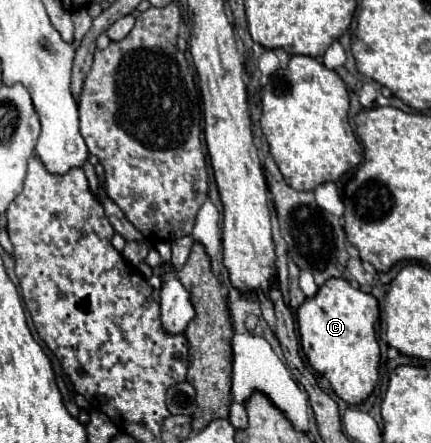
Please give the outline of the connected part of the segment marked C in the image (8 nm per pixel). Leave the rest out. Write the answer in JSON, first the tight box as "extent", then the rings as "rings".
{"extent":[297,279,380,405],"rings":[[[329,279],[329,281],[317,291],[315,297],[305,299],[305,303],[297,309],[297,321],[299,321],[301,347],[303,347],[303,353],[305,353],[307,361],[309,361],[309,365],[311,365],[317,373],[321,373],[321,375],[331,383],[331,389],[337,393],[339,399],[343,399],[343,401],[349,403],[349,405],[359,405],[359,403],[363,403],[363,401],[373,393],[373,389],[375,389],[375,385],[377,385],[377,381],[379,381],[380,347],[377,342],[377,335],[375,335],[375,324],[379,321],[379,303],[377,303],[377,299],[375,299],[371,293],[363,293],[361,289],[353,289],[353,287],[349,285],[349,281],[345,281],[345,279]]]}

